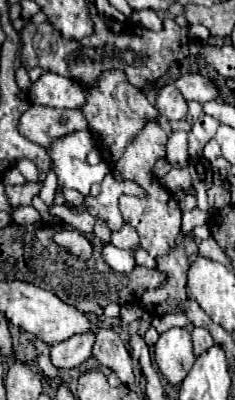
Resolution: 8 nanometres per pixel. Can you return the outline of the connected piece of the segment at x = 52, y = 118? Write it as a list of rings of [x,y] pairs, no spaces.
[[[31,104],[29,110],[25,110],[19,118],[21,136],[45,148],[49,148],[49,144],[57,140],[57,136],[65,136],[65,132],[75,132],[81,128],[89,128],[81,110]]]

